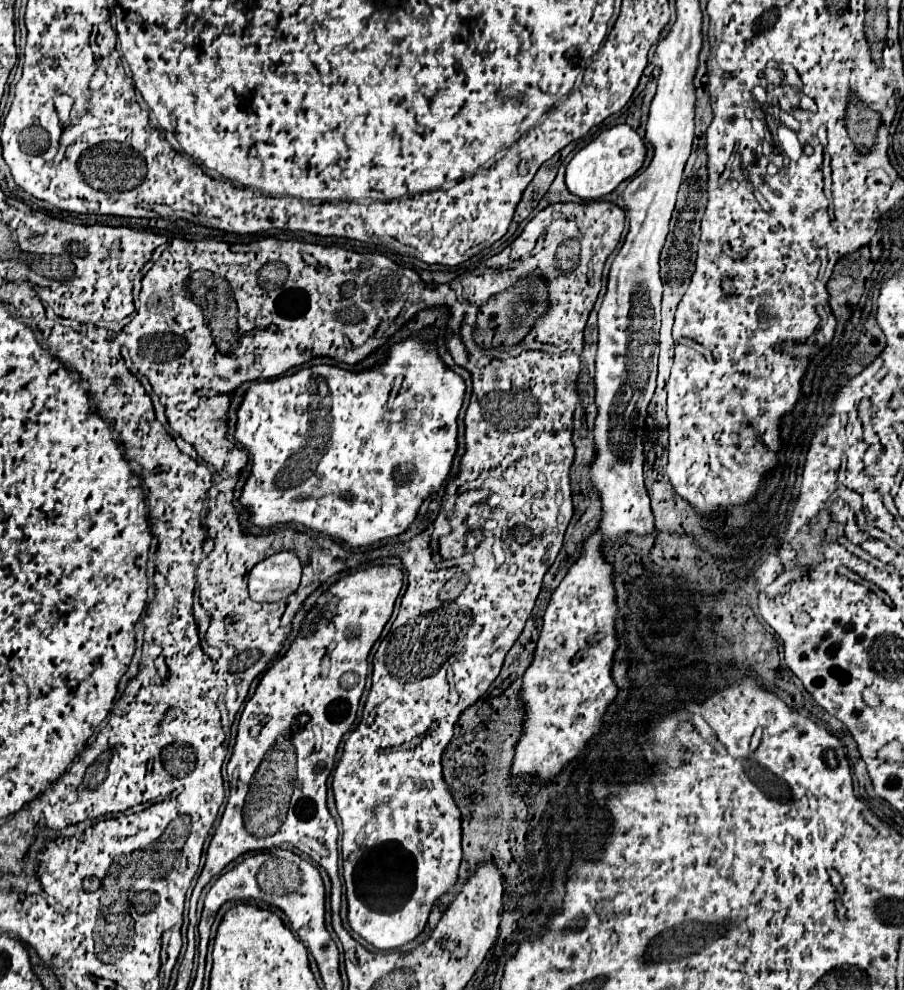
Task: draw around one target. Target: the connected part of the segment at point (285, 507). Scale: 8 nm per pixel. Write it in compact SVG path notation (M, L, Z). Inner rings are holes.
M426 329L420 337L410 337L408 341L396 343L392 347L388 359L370 371L352 373L352 371L344 371L340 367L314 365L314 367L300 369L294 375L278 377L270 383L252 383L252 387L248 389L244 401L238 409L236 439L244 445L244 449L250 453L250 457L254 457L250 479L246 481L246 485L242 489L242 497L240 497L240 503L252 511L250 521L254 525L274 527L280 523L300 523L308 529L314 529L318 533L326 533L334 541L342 541L342 543L348 543L352 547L372 545L380 539L396 537L408 529L408 525L414 521L422 501L428 495L436 493L450 475L452 459L456 453L456 437L458 437L456 419L458 419L458 411L462 407L462 399L464 399L464 391L466 391L464 379L458 377L456 373L452 373L450 369L446 369L444 363L438 359L434 345L430 341L434 335L436 335L434 329Z

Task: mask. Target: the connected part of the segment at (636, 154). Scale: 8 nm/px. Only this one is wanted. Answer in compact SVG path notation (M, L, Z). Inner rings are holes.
M616 125L602 131L592 143L582 147L566 167L566 185L568 191L578 195L584 201L600 199L612 193L622 181L638 173L646 159L644 139L630 125Z

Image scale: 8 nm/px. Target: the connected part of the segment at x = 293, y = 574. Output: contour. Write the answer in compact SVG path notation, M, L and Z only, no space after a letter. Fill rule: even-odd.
M280 551L260 561L248 575L248 591L252 599L280 601L298 589L300 583L300 561L296 553Z

